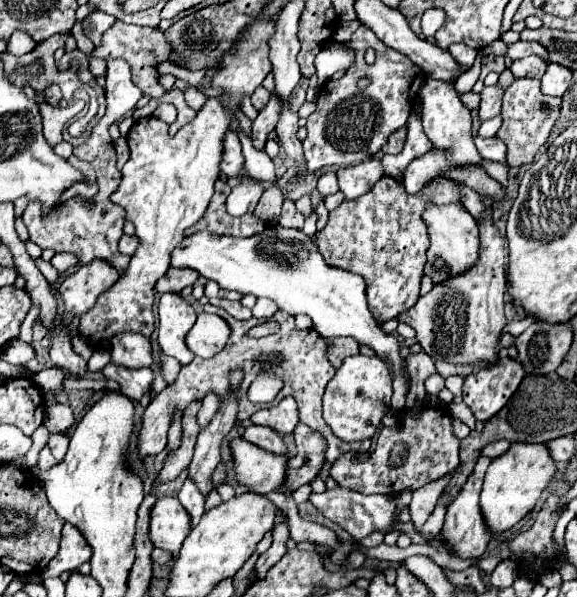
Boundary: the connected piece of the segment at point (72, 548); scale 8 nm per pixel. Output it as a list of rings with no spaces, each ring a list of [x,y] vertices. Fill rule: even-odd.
[[[65,523],[63,533],[61,533],[61,547],[59,553],[51,559],[51,563],[41,571],[41,575],[47,577],[59,577],[63,571],[75,571],[81,563],[89,561],[91,551],[87,541],[81,537],[81,533]]]

